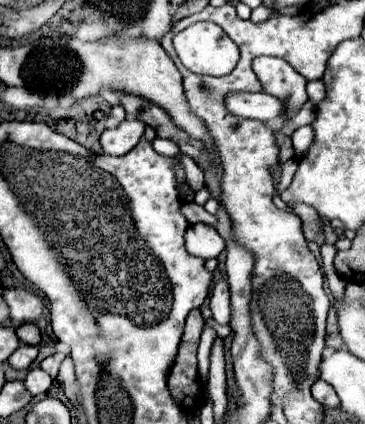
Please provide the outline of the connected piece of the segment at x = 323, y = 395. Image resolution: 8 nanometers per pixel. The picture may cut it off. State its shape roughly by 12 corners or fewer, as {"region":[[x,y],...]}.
{"region":[[324,380],[312,386],[312,396],[326,408],[338,408],[334,388]]}

